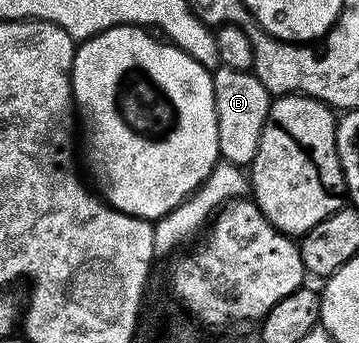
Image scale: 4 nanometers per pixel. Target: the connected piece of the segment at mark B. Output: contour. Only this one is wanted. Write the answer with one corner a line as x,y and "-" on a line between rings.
221,66
213,69
218,155
225,163
249,166
256,158
260,134
268,118
272,93
258,81
253,71
241,72

